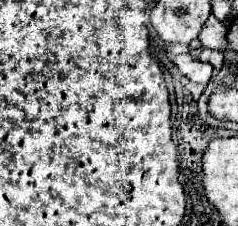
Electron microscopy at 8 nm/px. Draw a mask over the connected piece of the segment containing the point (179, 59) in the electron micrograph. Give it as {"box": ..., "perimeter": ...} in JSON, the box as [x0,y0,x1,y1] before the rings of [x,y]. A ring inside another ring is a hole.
{"box":[173,54,213,84],"perimeter":[[[183,54],[183,56],[175,56],[173,58],[175,66],[179,68],[181,74],[185,74],[189,80],[193,82],[201,82],[201,84],[207,84],[213,76],[213,66],[207,64],[207,62],[199,62],[195,60],[191,54]]]}

